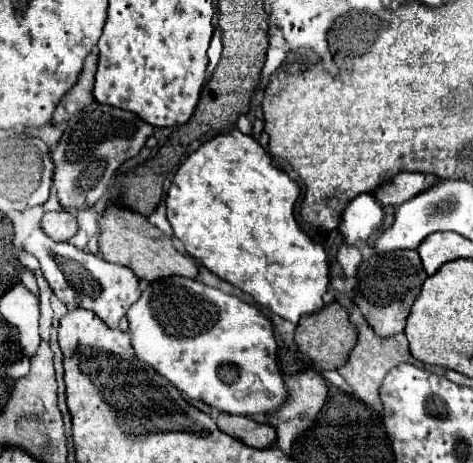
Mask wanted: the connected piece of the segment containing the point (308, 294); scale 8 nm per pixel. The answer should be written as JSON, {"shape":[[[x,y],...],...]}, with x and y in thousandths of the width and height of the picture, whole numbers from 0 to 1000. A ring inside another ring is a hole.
{"shape":[[[484,281],[438,302],[378,354],[353,410],[349,445],[366,505],[387,523],[400,553],[467,605],[531,635],[552,661],[628,700],[641,678],[666,678],[683,665],[683,635],[696,613],[696,570],[683,531],[658,523],[624,475],[619,449],[628,428],[632,402],[573,354],[573,337],[548,307],[505,281]]]}

